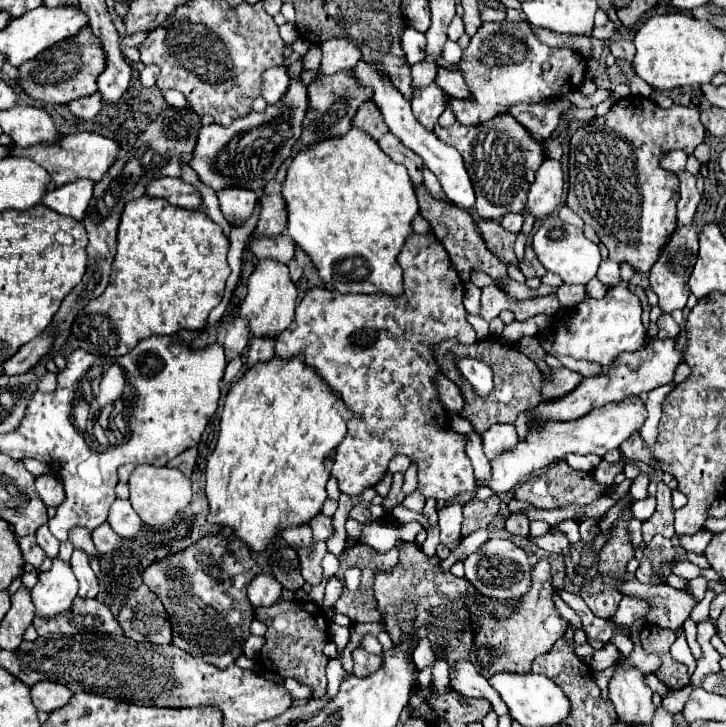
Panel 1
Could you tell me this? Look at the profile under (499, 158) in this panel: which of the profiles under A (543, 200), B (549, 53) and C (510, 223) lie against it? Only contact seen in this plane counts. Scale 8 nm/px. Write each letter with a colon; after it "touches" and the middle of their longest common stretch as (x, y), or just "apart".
A: touches (532, 183)
B: touches (478, 123)
C: touches (509, 212)

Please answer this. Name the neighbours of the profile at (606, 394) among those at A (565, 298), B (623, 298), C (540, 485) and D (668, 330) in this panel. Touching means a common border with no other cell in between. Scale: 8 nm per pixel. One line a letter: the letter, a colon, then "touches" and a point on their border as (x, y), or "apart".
A: apart
B: touches (625, 351)
C: apart
D: touches (665, 338)

